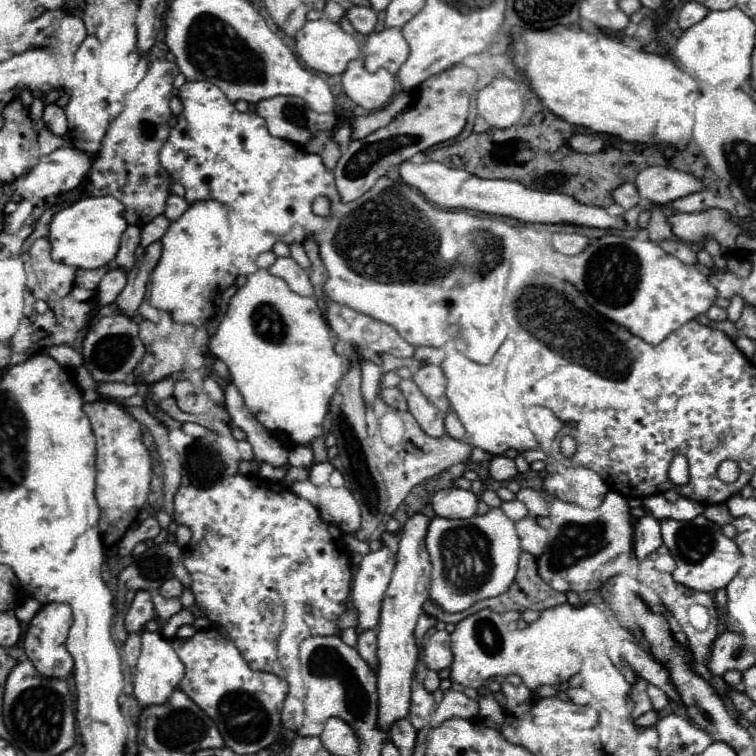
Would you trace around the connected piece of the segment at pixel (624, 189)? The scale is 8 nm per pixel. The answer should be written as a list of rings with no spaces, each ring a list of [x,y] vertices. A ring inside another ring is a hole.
[[[634,183],[620,185],[618,189],[614,189],[612,197],[614,197],[614,201],[618,205],[622,205],[622,209],[630,209],[630,207],[634,207],[634,205],[640,203],[640,197],[638,197],[638,191],[636,191]]]

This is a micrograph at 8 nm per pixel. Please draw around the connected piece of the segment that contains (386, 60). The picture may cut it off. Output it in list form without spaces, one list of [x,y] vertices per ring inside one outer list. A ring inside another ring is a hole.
[[[382,29],[380,33],[370,33],[368,35],[368,41],[364,45],[364,65],[366,65],[366,71],[378,71],[380,67],[384,67],[392,75],[396,75],[400,65],[406,59],[408,59],[408,43],[402,37],[400,29]]]

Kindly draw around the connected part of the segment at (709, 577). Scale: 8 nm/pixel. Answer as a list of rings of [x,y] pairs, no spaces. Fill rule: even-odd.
[[[698,515],[692,521],[662,521],[662,539],[664,545],[670,549],[670,555],[676,561],[676,569],[672,573],[676,583],[682,583],[684,587],[690,587],[694,591],[718,591],[724,589],[732,577],[742,567],[742,555],[736,543],[722,535],[720,527],[708,521],[704,515]]]

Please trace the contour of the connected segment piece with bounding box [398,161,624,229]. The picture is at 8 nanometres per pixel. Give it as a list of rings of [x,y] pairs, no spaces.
[[[404,161],[398,165],[398,173],[404,183],[418,189],[430,203],[444,207],[444,209],[474,209],[490,215],[504,215],[526,223],[574,223],[574,225],[586,225],[586,227],[624,227],[622,217],[612,217],[602,207],[590,207],[574,201],[570,195],[562,193],[546,193],[546,191],[534,191],[524,187],[516,181],[504,181],[504,179],[480,179],[476,175],[470,175],[464,169],[452,169],[442,163],[420,163],[414,165],[410,161]]]

